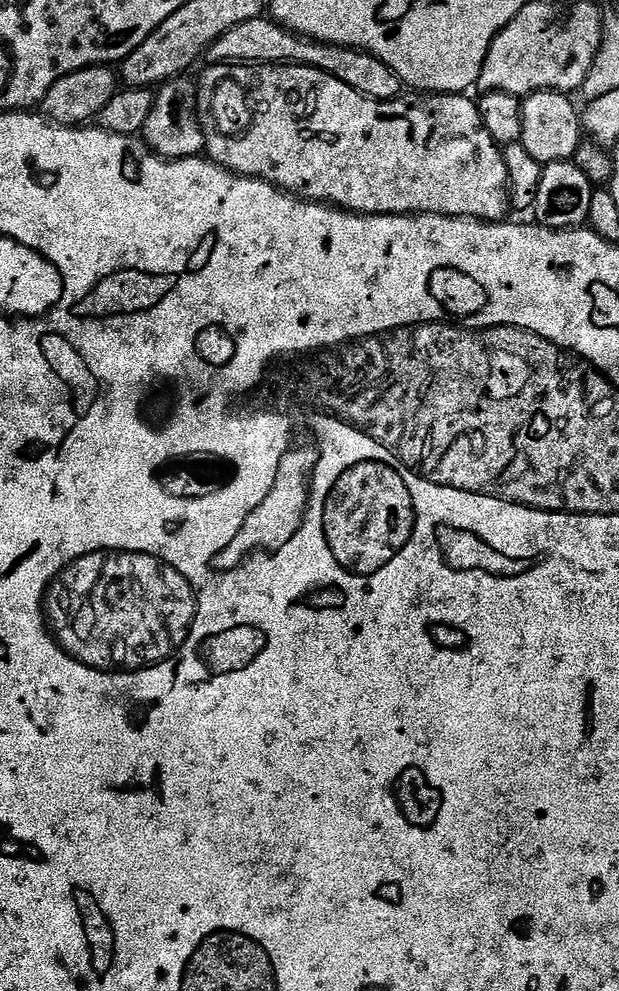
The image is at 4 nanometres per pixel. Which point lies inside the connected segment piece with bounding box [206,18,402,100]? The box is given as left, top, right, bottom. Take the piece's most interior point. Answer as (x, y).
(255, 42)

